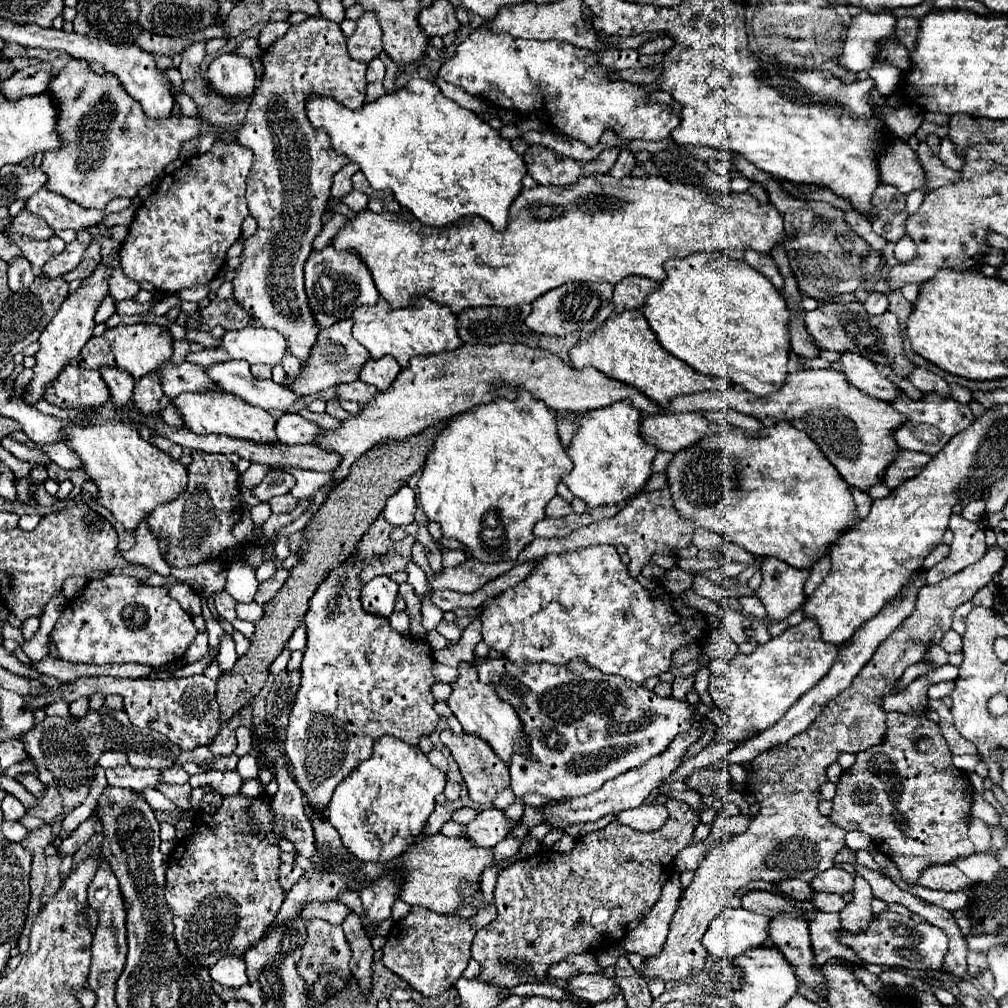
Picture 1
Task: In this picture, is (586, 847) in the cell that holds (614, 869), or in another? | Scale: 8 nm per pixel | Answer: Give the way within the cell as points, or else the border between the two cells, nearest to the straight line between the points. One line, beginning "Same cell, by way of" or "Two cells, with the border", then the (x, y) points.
Same cell, by way of (602, 852)

